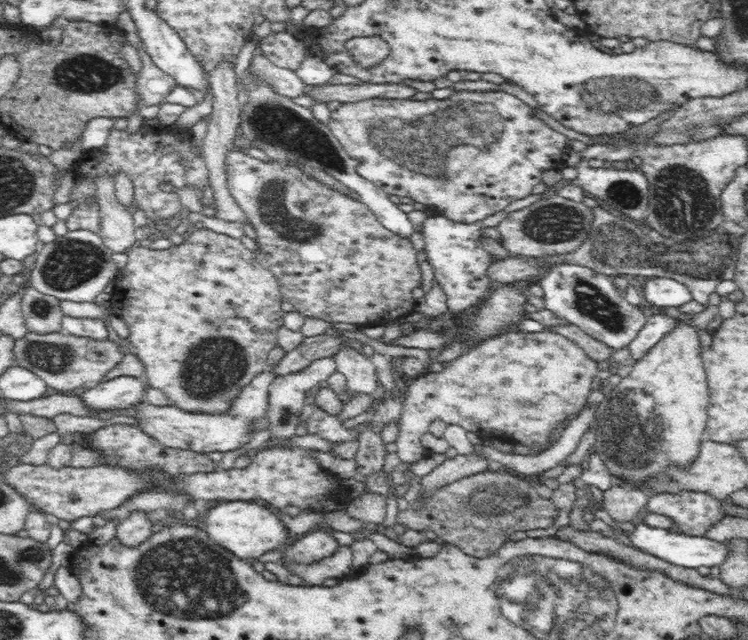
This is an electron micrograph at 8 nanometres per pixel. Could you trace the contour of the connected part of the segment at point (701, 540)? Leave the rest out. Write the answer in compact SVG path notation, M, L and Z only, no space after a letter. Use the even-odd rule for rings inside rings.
M640 523L630 534L631 544L646 550L647 553L654 554L655 557L662 558L667 563L683 566L684 568L700 568L700 566L720 566L731 551L729 540L718 542L707 536L688 536L685 534L674 534L674 530L663 528L652 528Z

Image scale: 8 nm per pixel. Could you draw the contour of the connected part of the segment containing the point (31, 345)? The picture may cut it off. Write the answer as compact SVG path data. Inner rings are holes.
M64 331L51 334L28 332L16 340L14 356L16 364L34 372L53 392L80 392L88 382L100 383L118 365L127 351L126 345L117 338L101 340L78 337Z

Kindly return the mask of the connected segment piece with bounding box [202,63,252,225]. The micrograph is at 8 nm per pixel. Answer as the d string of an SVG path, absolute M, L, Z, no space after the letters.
M222 63L216 67L209 76L211 92L213 93L213 110L211 120L207 124L207 133L203 139L203 159L209 170L208 191L215 197L215 209L217 217L230 222L240 222L242 224L252 225L245 212L239 207L236 199L231 195L228 183L226 182L226 167L224 160L230 150L234 150L234 136L239 132L241 120L241 104L239 103L236 88L236 76L234 67L230 63Z

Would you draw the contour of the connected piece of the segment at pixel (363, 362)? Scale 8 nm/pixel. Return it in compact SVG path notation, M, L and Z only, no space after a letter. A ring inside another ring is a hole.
M342 348L334 355L334 361L338 366L337 372L346 378L350 392L370 394L381 388L374 364L354 348Z

